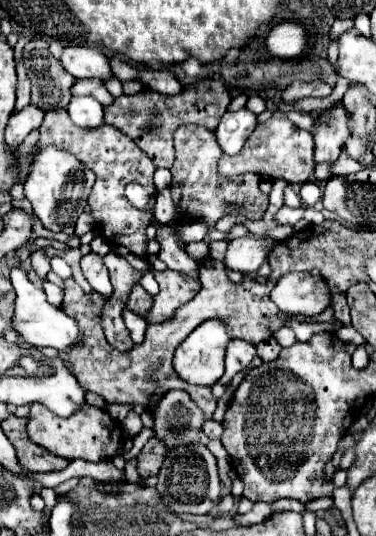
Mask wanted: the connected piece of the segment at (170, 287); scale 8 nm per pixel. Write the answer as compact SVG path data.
M153 270L153 276L159 282L161 290L153 298L153 304L151 304L149 312L145 314L149 324L169 320L181 304L189 302L199 292L197 282L193 282L191 278L185 278L183 274L177 274L173 270L165 270L165 272Z

